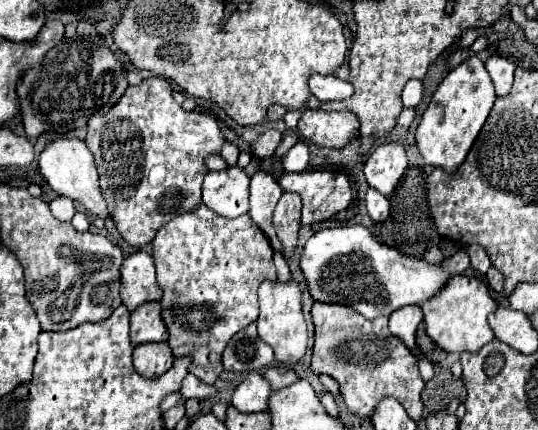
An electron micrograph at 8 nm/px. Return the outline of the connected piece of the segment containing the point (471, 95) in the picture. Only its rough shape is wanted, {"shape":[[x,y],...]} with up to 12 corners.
{"shape":[[476,55],[434,91],[416,129],[424,161],[454,173],[496,99]]}

